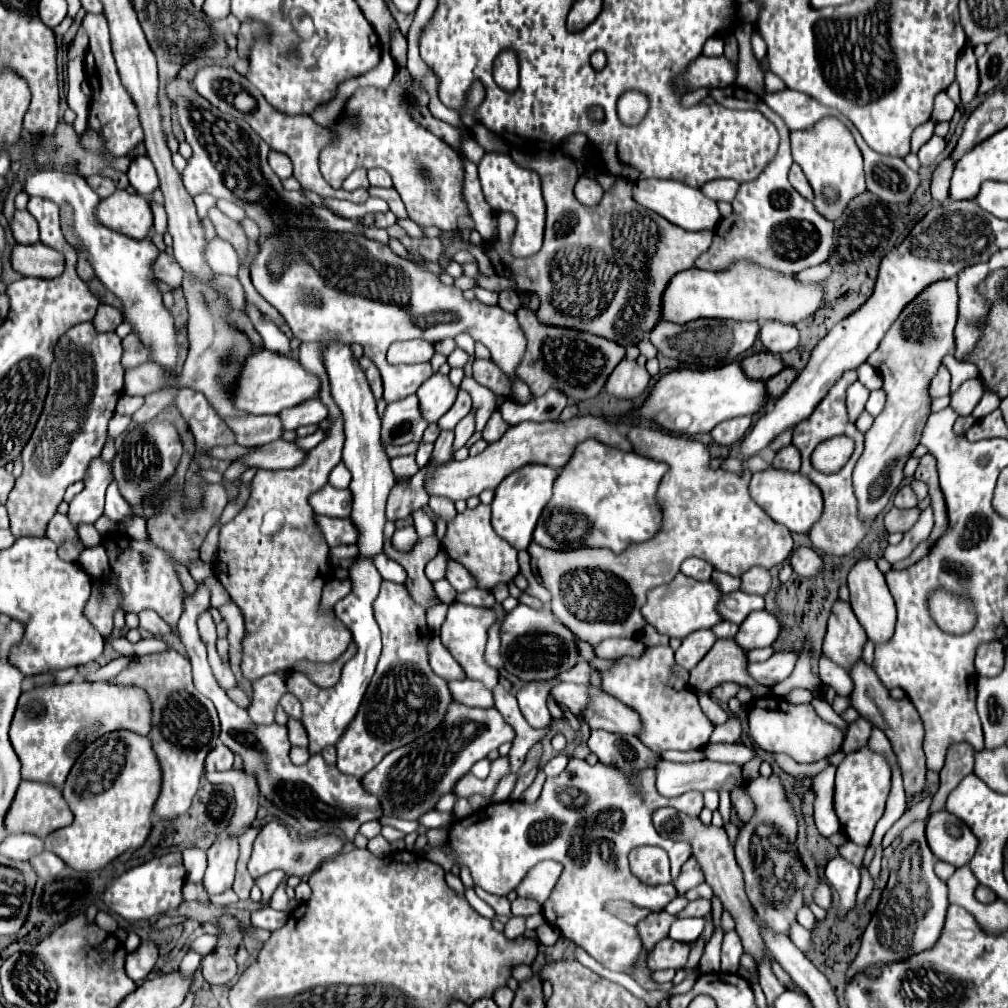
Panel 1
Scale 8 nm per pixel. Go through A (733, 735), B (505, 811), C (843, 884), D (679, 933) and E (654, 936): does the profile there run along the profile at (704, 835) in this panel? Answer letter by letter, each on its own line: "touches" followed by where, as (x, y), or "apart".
A: apart
B: touches (671, 838)
C: apart
D: apart
E: apart

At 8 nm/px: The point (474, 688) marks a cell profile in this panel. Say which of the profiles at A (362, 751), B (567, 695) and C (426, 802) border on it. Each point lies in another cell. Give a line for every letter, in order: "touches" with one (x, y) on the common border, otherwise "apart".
A: touches (450, 692)
B: apart
C: touches (472, 706)

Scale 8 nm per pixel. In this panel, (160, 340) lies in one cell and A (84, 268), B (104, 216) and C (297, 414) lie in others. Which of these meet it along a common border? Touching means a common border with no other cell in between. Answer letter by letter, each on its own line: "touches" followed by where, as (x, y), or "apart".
A: touches (87, 261)
B: touches (115, 230)
C: apart

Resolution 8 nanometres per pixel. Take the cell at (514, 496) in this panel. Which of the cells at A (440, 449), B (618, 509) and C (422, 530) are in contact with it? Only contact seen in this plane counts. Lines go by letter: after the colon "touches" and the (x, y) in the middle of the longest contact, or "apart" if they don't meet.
A: apart
B: touches (547, 504)
C: apart

